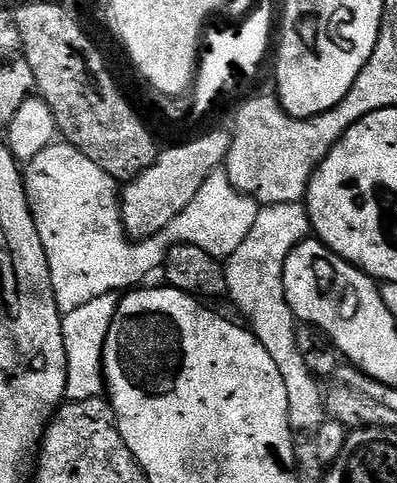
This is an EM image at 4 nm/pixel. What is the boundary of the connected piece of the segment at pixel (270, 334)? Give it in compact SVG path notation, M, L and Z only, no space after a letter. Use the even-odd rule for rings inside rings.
M304 202L262 206L255 217L255 226L251 228L251 233L247 233L247 241L243 241L243 245L239 245L239 249L235 249L235 253L231 253L231 257L223 263L229 290L228 302L233 302L241 310L242 317L240 318L253 332L253 336L261 342L263 349L271 353L275 365L279 365L279 373L283 373L283 385L287 385L289 426L297 433L316 432L317 428L327 419L323 387L317 384L320 382L309 372L300 351L297 350L298 324L294 320L293 310L287 305L287 293L283 289L283 269L287 257L304 239L310 238L310 235L309 208Z

